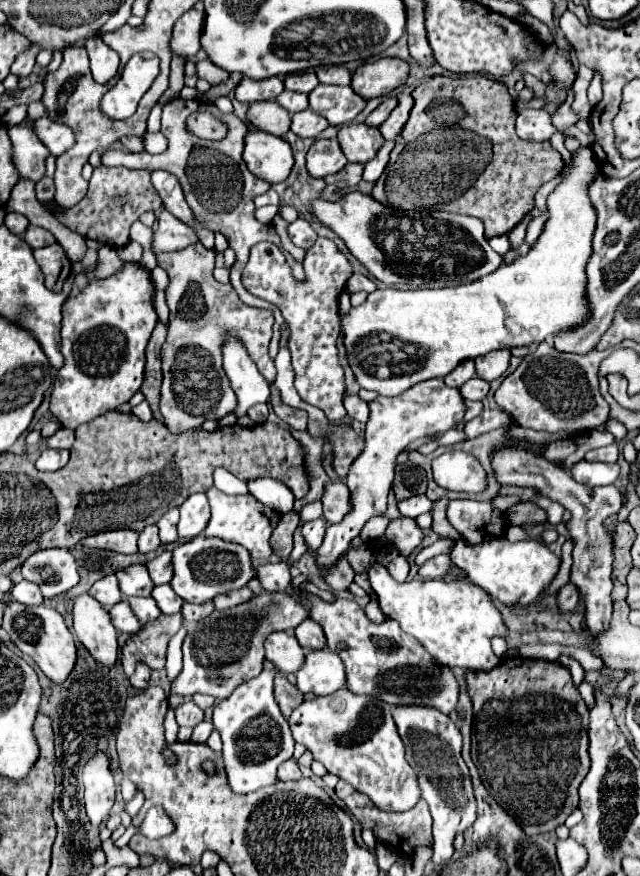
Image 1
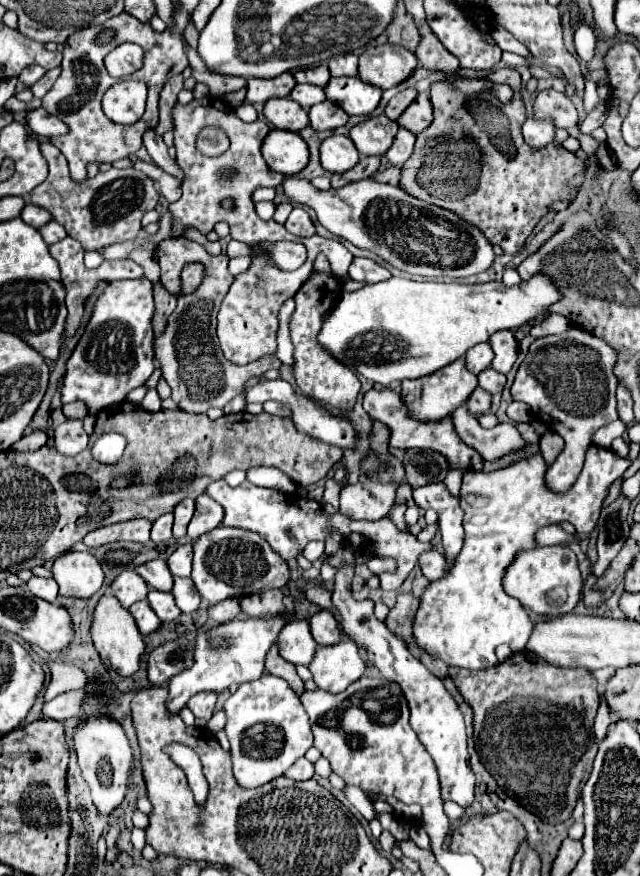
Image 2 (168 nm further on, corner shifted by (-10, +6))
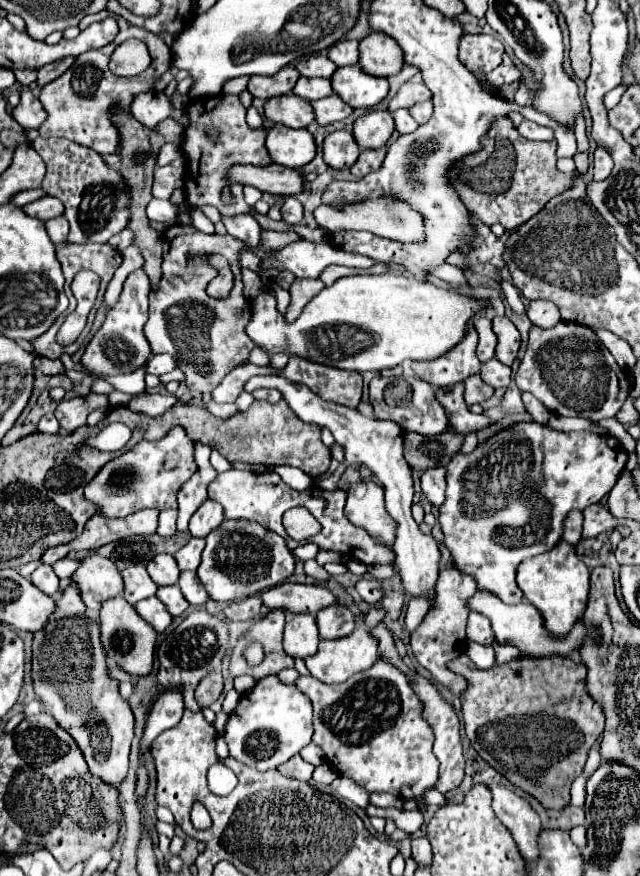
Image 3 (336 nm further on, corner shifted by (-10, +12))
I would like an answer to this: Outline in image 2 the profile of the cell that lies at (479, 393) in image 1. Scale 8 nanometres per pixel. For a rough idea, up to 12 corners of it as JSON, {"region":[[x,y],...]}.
{"region":[[492,367],[478,375],[478,383],[488,393],[502,393],[506,375]]}

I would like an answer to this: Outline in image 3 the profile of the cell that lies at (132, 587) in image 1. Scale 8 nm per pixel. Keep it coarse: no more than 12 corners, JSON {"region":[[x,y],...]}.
{"region":[[156,555],[148,575],[156,585],[176,585],[178,567],[172,555]]}

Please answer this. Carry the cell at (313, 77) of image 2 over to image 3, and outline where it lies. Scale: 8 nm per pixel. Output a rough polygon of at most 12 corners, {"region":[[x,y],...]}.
{"region":[[326,53],[302,57],[296,63],[300,75],[332,77],[336,65]]}

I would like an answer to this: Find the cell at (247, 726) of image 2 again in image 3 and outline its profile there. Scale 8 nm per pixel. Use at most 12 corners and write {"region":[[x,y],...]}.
{"region":[[266,675],[240,697],[230,757],[268,771],[312,741],[310,699]]}

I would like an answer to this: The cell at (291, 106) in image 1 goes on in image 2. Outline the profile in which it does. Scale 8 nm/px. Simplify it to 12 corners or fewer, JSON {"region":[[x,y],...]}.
{"region":[[296,85],[290,97],[304,109],[326,101],[318,85]]}

